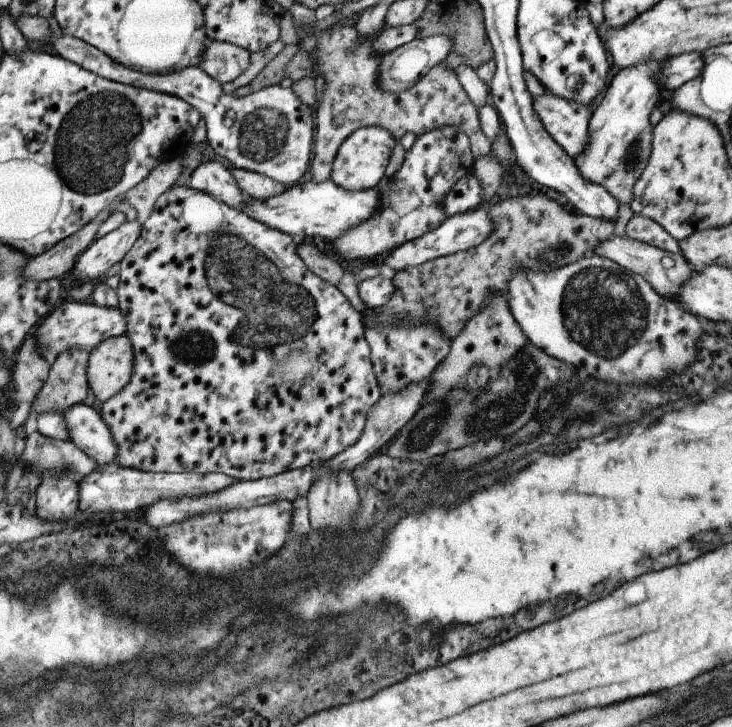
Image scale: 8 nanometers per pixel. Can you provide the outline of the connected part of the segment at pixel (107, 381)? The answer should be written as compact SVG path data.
M126 335L107 338L89 354L87 381L93 396L104 402L128 384L133 369L134 351Z

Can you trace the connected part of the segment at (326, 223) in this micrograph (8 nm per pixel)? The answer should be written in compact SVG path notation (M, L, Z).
M304 179L294 186L284 189L279 195L265 199L253 199L245 196L243 211L270 228L277 228L295 239L312 239L320 243L331 242L350 227L357 227L358 223L365 223L374 211L379 209L381 201L381 186L363 191L347 191L345 188L327 180L315 183Z

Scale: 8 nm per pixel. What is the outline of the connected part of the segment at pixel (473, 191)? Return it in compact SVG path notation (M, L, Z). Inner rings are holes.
M473 174L462 177L441 201L447 218L480 207L482 191L481 182Z

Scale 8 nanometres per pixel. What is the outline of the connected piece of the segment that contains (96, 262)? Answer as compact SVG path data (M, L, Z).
M126 221L101 239L88 246L73 266L73 276L80 281L97 283L105 279L104 274L118 264L134 246L141 233L140 223Z

